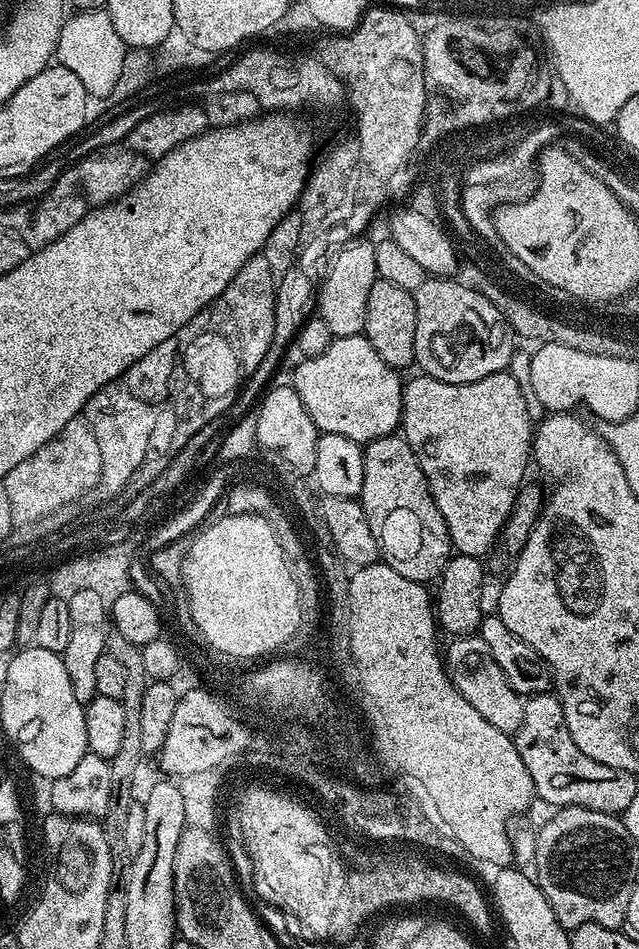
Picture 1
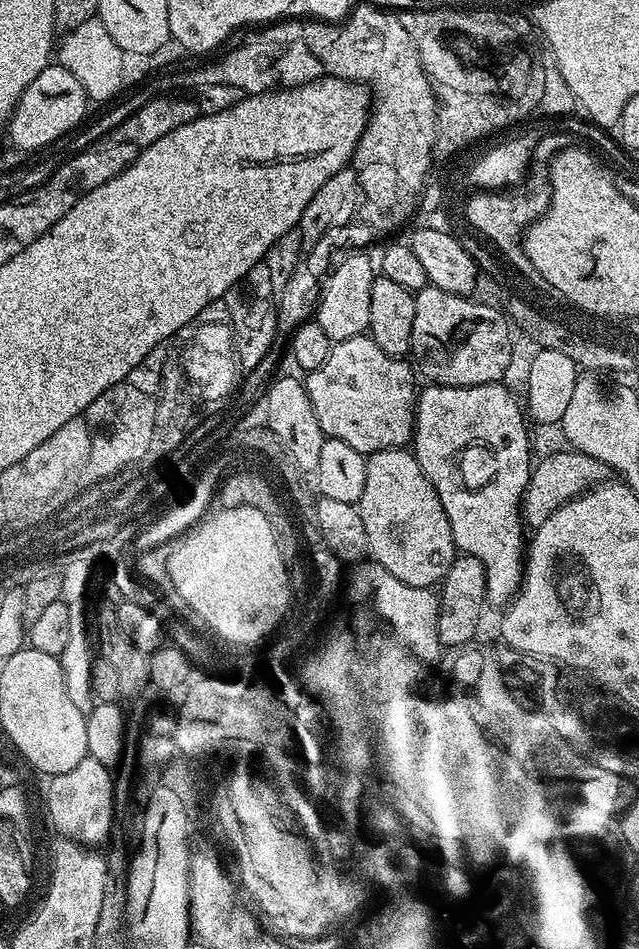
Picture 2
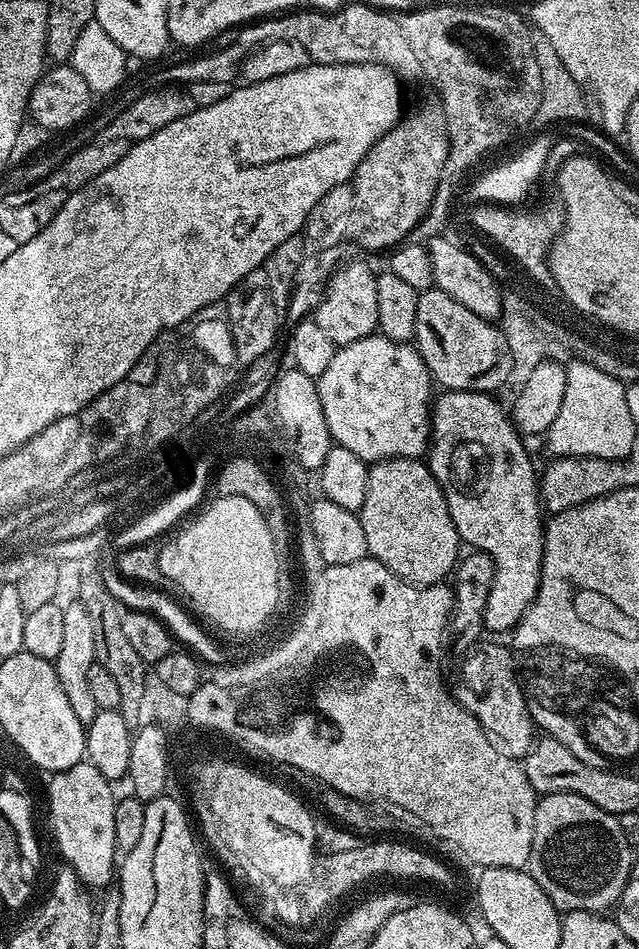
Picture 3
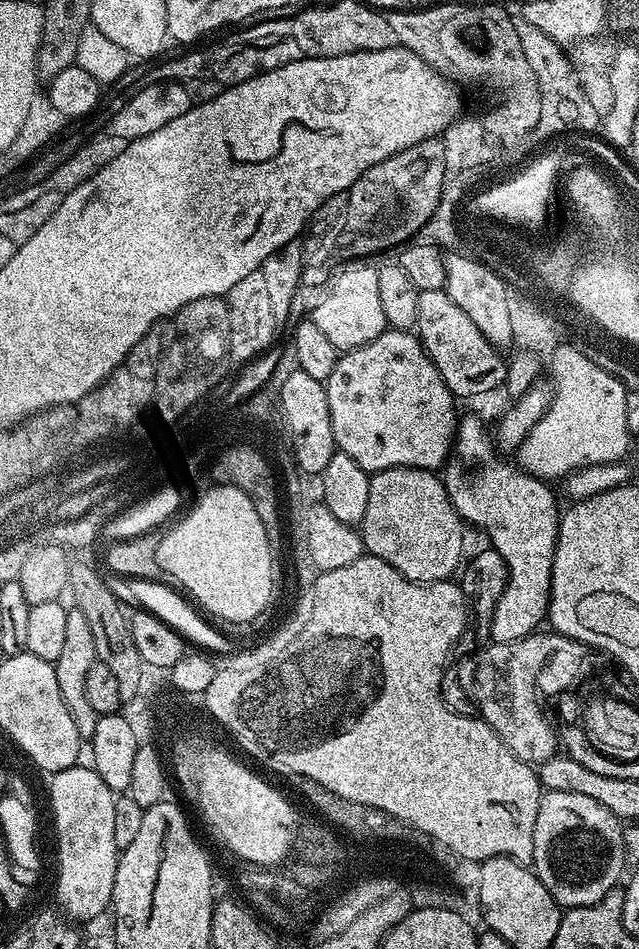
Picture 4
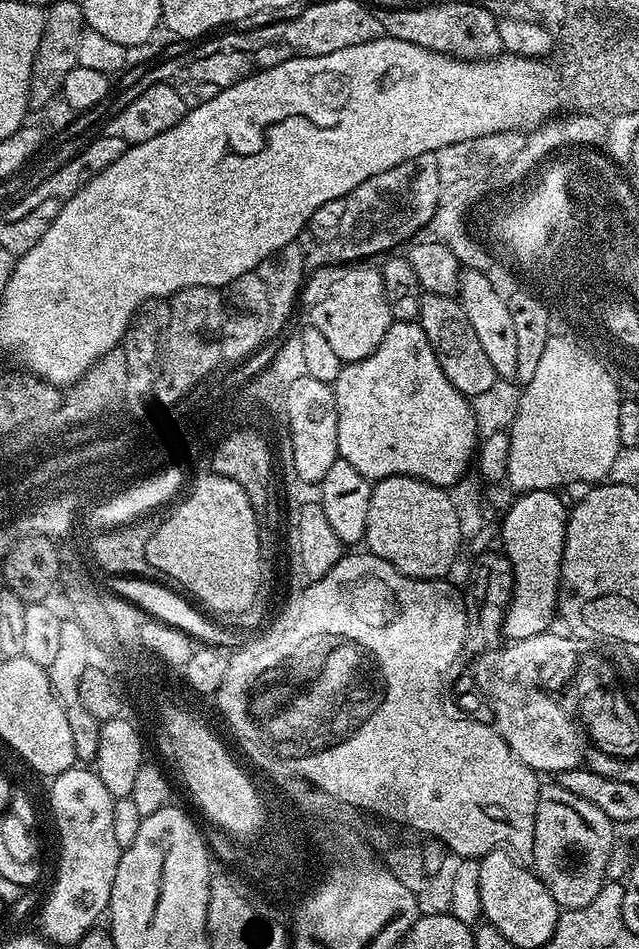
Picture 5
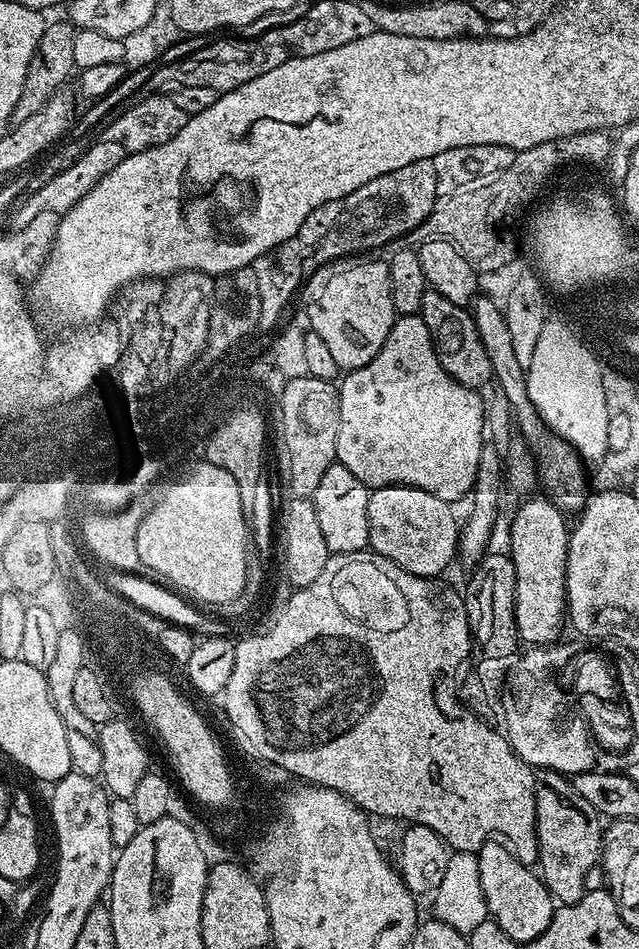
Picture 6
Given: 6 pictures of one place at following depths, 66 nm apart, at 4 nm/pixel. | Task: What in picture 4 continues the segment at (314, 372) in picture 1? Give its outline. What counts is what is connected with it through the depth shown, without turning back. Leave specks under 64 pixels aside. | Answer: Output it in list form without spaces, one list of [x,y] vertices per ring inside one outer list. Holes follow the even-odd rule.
[[[388,328],[378,338],[366,342],[366,346],[347,349],[324,389],[330,402],[330,426],[334,426],[336,447],[354,458],[364,472],[371,474],[387,468],[421,468],[427,472],[443,469],[455,435],[457,401],[421,346],[419,336],[408,330]]]

